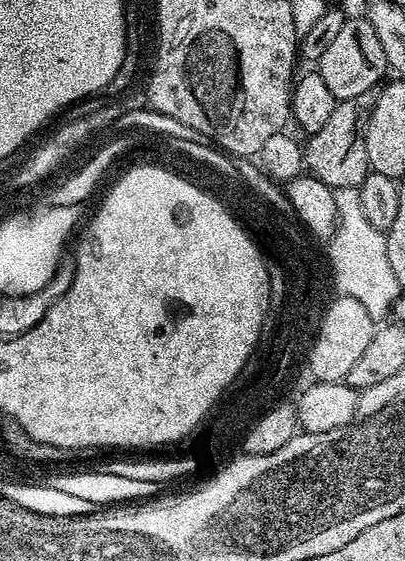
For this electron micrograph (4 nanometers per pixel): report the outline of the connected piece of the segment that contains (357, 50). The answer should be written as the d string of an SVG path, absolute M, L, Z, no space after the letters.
M365 17L346 18L343 29L339 29L329 48L324 51L323 57L315 64L316 70L327 84L327 89L331 89L331 93L338 101L368 96L370 94L368 91L372 92L386 78L384 75L387 75L388 66L389 62L383 53L383 44Z

